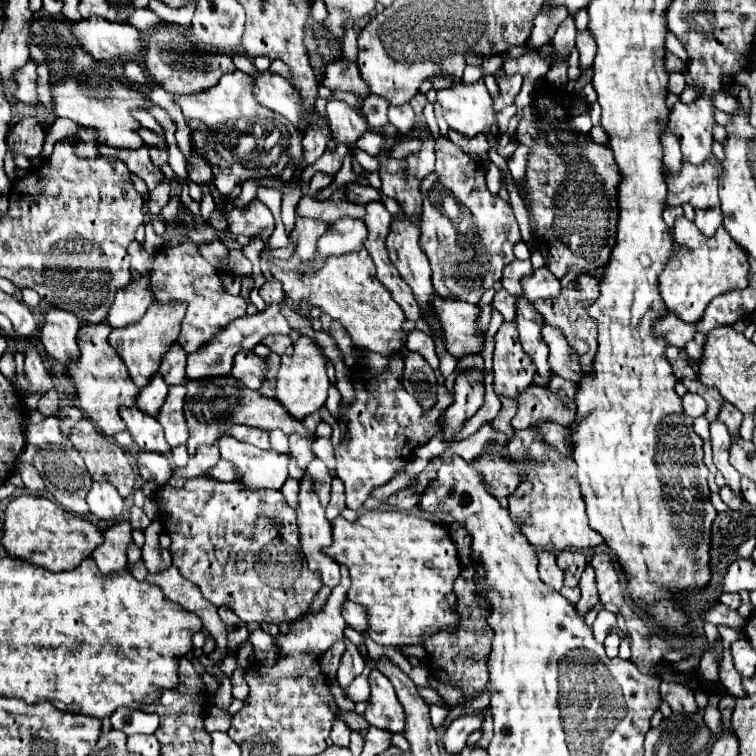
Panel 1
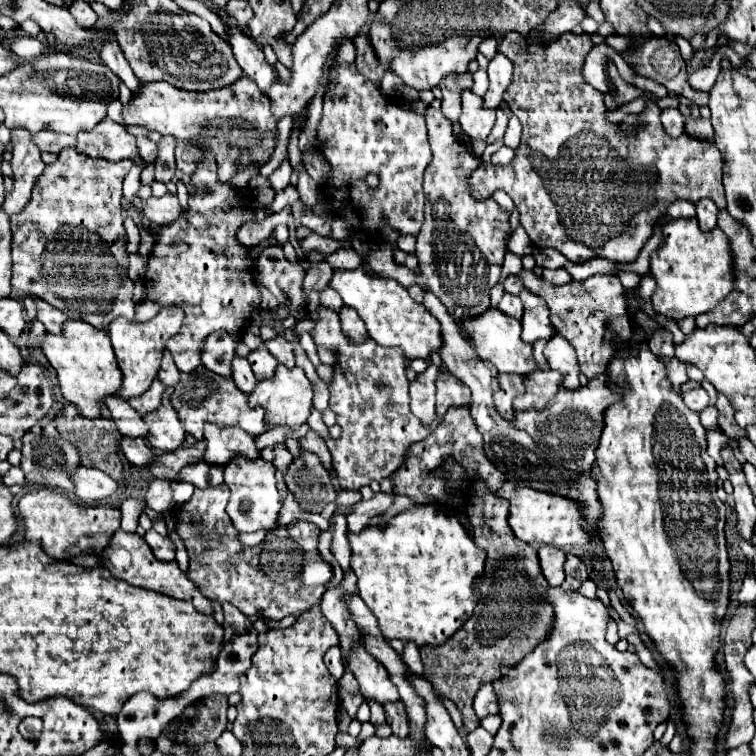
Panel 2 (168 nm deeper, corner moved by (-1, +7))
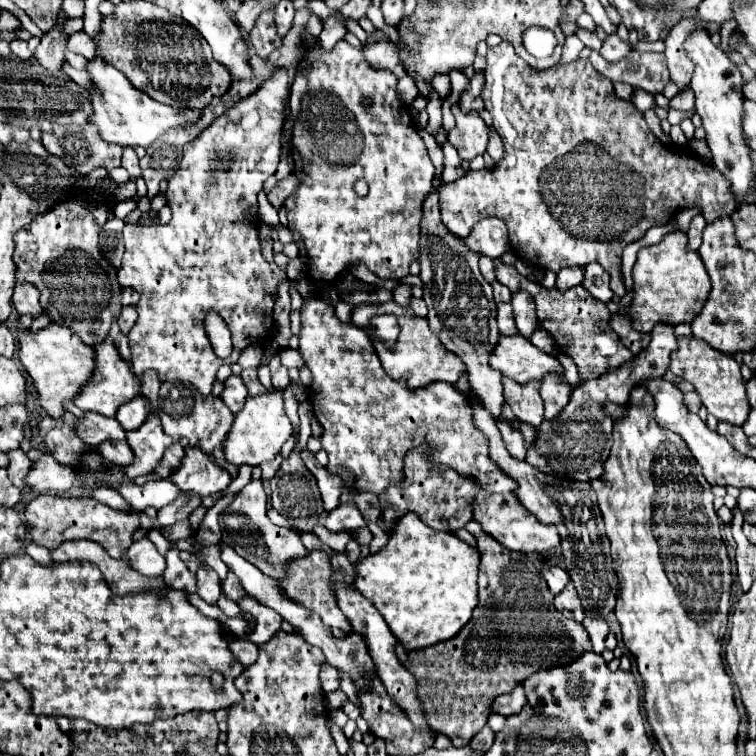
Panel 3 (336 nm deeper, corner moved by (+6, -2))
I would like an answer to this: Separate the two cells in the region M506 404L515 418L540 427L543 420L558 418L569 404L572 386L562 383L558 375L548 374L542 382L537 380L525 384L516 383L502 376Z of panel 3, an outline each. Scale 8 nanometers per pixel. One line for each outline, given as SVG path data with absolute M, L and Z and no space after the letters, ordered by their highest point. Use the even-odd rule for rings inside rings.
M548 374L541 382L540 394L544 402L544 420L550 421L564 412L572 395L572 386L562 383L558 375Z
M502 376L506 404L515 414L515 418L524 420L534 427L540 427L544 420L544 402L541 398L541 382L529 381L525 384L516 383L510 377Z

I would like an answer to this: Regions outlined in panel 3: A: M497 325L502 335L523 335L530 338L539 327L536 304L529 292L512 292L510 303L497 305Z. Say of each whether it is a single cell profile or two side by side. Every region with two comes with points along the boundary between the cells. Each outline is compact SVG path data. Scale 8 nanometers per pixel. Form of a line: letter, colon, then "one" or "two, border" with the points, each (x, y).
A: two, border (510, 303), (514, 323), (519, 333)

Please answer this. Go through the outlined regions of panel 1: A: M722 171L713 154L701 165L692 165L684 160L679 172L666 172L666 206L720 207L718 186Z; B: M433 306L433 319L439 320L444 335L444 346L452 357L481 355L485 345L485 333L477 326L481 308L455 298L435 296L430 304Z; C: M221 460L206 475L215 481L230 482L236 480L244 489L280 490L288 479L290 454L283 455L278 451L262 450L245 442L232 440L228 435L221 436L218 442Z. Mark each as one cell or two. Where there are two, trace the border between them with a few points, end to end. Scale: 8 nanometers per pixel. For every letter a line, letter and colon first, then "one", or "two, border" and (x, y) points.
A: one
B: one
C: two, border (221, 458), (225, 458), (232, 465), (236, 479)

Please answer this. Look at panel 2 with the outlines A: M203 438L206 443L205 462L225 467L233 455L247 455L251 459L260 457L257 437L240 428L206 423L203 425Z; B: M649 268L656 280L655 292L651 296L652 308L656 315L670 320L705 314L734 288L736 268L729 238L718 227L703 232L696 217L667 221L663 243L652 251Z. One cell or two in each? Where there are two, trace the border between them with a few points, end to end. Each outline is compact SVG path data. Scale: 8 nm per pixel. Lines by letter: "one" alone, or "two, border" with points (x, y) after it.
A: one
B: one

